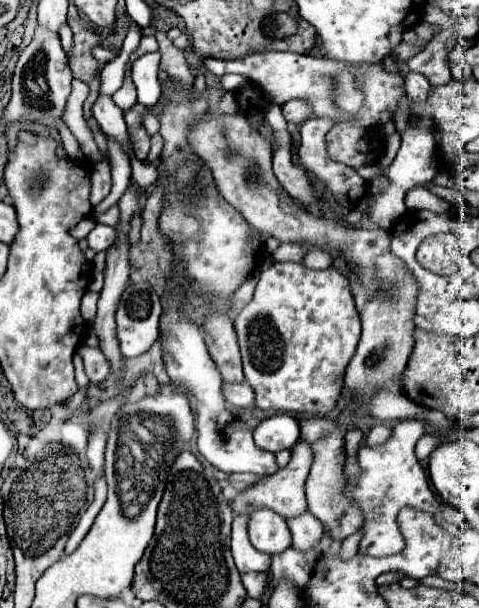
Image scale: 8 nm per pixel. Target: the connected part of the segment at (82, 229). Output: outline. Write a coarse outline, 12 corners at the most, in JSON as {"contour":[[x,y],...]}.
{"contour":[[83,218],[71,230],[75,238],[81,240],[95,228],[93,218]]}

